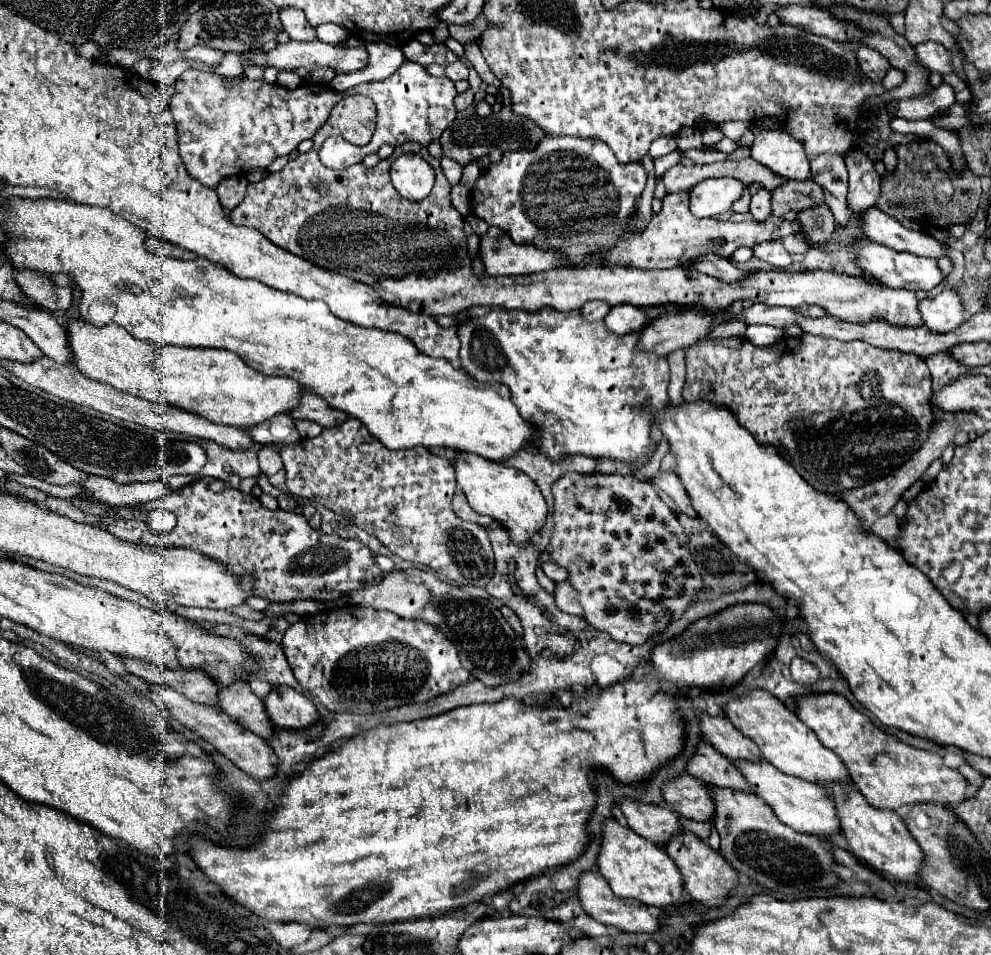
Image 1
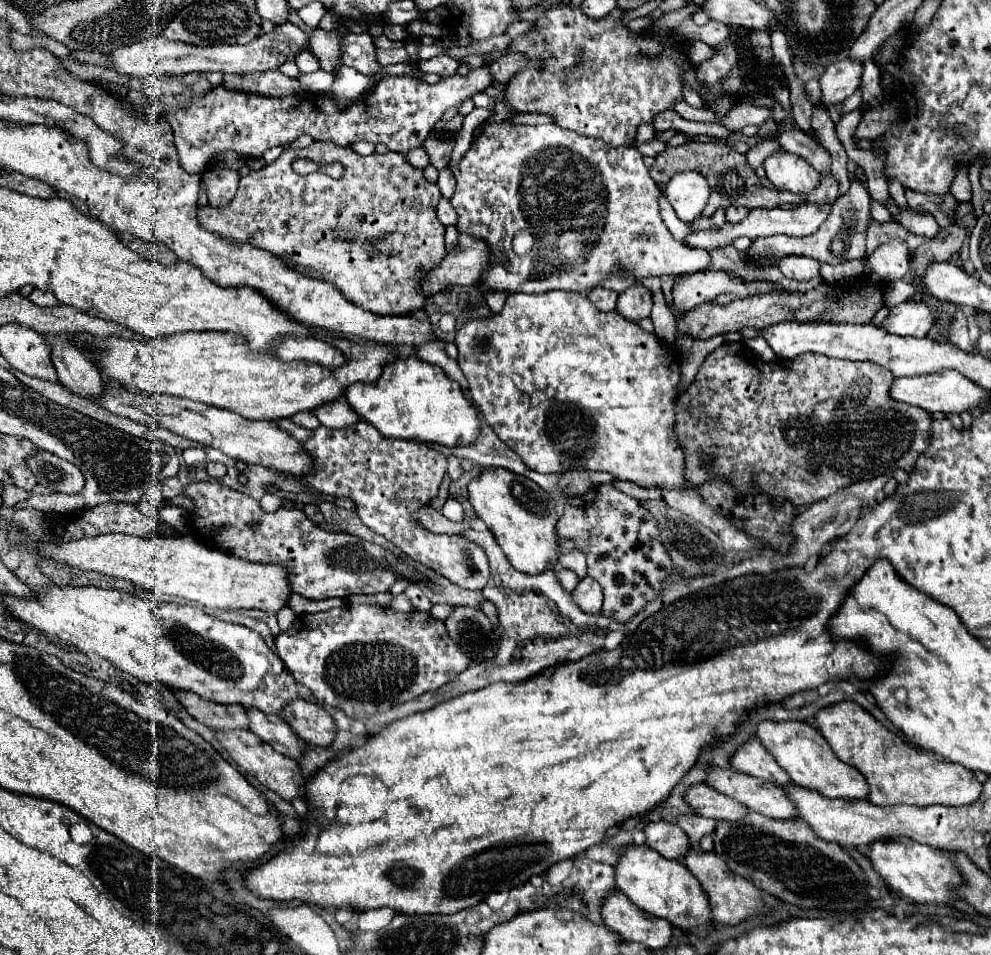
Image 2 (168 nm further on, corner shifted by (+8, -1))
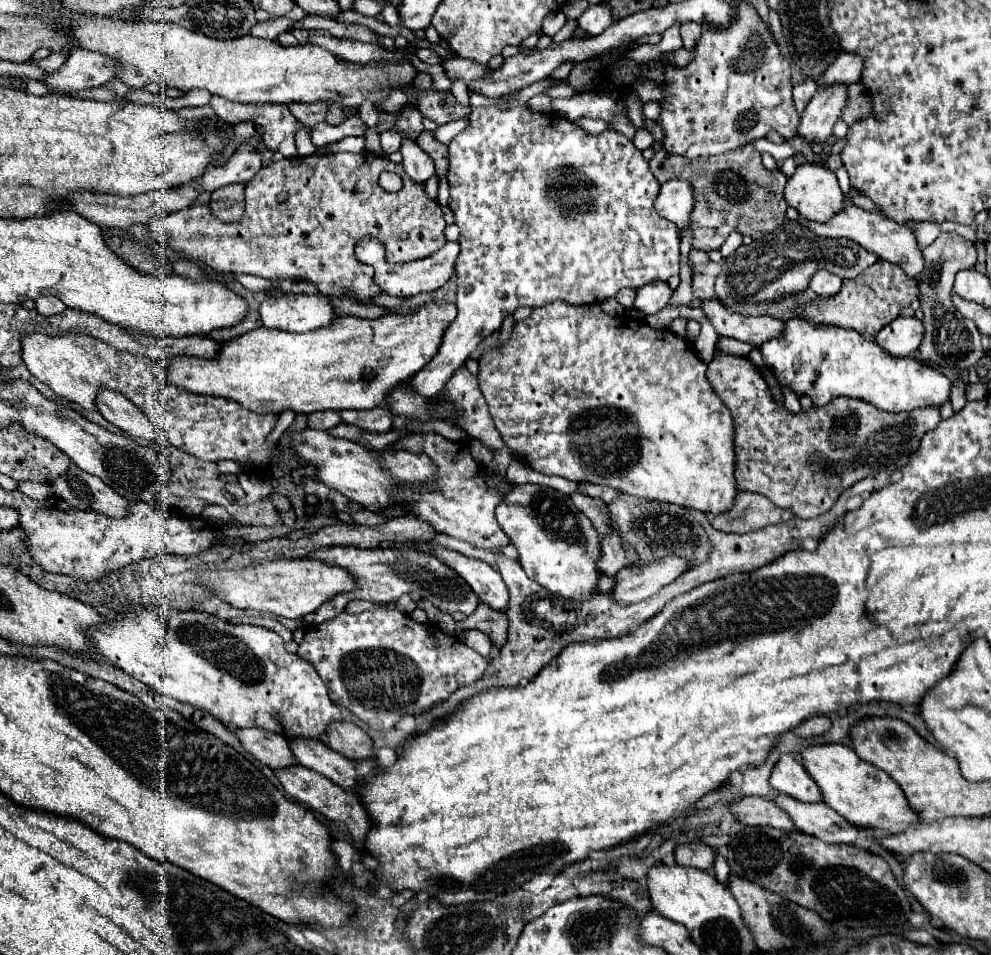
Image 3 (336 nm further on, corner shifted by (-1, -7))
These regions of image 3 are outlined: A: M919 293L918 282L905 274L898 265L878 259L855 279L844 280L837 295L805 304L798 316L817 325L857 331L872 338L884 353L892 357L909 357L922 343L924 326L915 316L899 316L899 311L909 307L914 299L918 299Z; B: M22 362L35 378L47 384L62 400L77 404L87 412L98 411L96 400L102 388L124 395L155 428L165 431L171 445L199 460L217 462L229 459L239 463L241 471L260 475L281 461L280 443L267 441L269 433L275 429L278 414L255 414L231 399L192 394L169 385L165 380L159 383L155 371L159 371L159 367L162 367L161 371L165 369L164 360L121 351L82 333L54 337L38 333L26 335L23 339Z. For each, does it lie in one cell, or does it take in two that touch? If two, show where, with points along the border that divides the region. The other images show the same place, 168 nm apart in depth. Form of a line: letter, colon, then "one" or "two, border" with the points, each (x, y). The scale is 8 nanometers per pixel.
A: two, border (899, 316), (891, 320), (871, 337)
B: one

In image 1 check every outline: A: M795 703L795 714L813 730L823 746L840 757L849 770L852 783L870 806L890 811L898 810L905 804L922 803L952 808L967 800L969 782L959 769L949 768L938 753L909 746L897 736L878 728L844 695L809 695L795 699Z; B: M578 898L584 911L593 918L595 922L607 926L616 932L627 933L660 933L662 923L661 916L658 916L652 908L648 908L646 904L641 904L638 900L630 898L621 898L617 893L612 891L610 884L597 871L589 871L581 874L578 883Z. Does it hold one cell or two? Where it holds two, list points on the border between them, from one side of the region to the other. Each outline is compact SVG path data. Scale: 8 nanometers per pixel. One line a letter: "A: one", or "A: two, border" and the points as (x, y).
A: one
B: one

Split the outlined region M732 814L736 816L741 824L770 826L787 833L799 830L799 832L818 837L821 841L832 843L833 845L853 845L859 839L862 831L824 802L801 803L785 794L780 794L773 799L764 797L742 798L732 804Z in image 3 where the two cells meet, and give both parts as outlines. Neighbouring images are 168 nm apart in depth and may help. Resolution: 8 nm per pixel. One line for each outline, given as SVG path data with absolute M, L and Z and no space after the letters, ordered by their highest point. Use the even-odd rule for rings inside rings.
M785 794L772 800L791 816L799 832L818 837L825 843L853 845L860 837L860 828L849 823L824 802L801 803Z
M745 797L732 804L738 822L750 826L770 826L780 831L798 831L791 816L770 798Z

